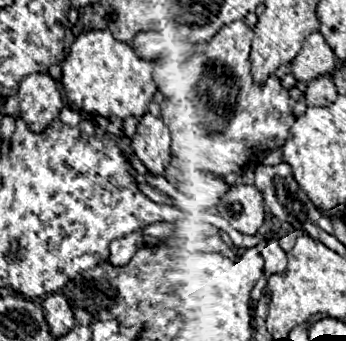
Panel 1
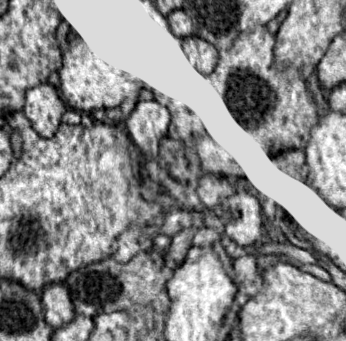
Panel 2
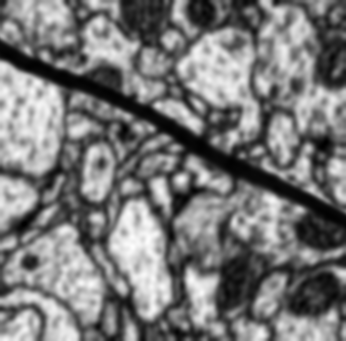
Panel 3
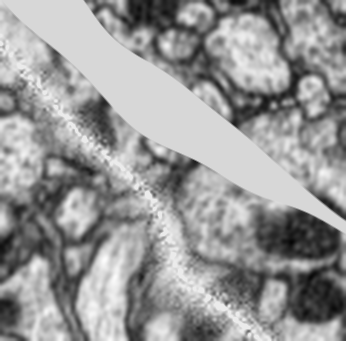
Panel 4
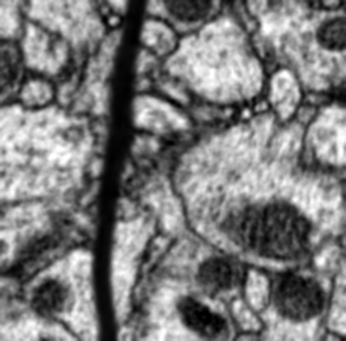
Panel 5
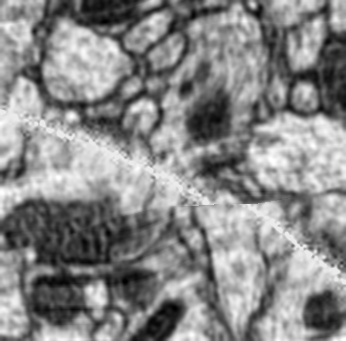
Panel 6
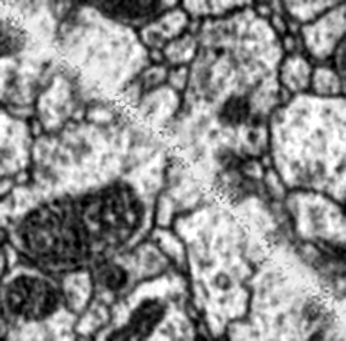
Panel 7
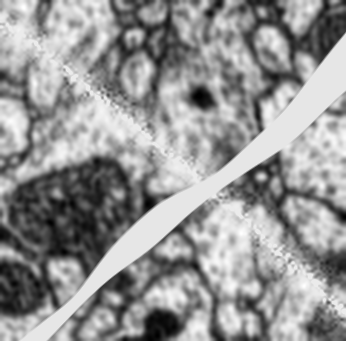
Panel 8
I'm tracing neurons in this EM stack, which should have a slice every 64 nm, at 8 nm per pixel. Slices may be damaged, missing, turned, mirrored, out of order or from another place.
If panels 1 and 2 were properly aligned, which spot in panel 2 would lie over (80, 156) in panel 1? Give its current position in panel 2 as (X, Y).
(84, 152)

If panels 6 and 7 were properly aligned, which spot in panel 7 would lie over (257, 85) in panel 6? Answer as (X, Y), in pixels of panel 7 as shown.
(276, 77)

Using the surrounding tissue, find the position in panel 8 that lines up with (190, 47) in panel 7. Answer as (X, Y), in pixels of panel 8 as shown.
(162, 12)

